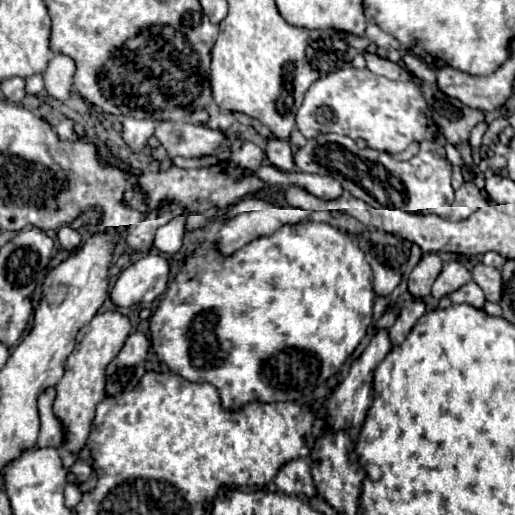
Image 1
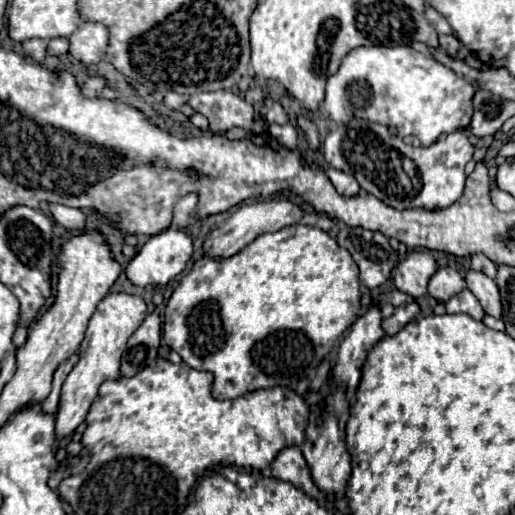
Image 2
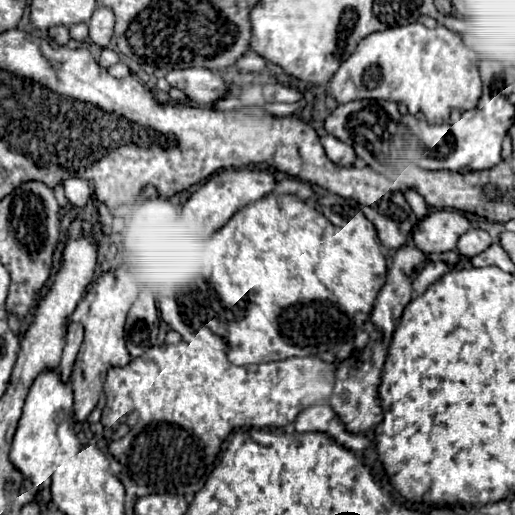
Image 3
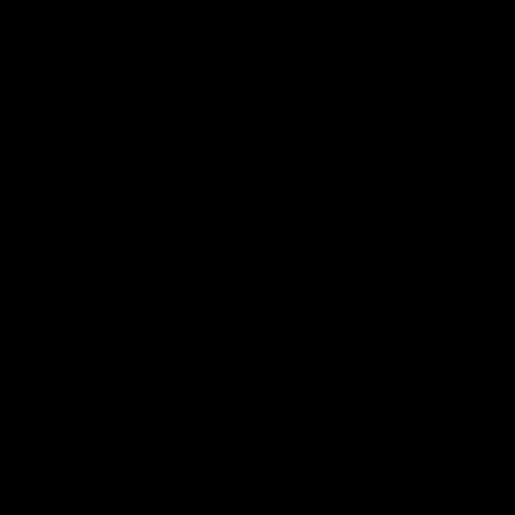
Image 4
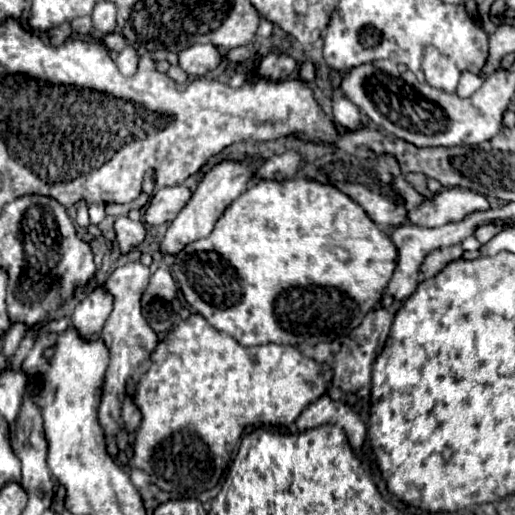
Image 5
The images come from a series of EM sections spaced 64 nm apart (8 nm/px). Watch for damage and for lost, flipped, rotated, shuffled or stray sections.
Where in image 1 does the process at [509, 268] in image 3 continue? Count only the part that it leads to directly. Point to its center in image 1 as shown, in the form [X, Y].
[471, 294]

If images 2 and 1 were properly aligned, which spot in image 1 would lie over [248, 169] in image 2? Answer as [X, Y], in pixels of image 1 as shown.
[204, 191]

